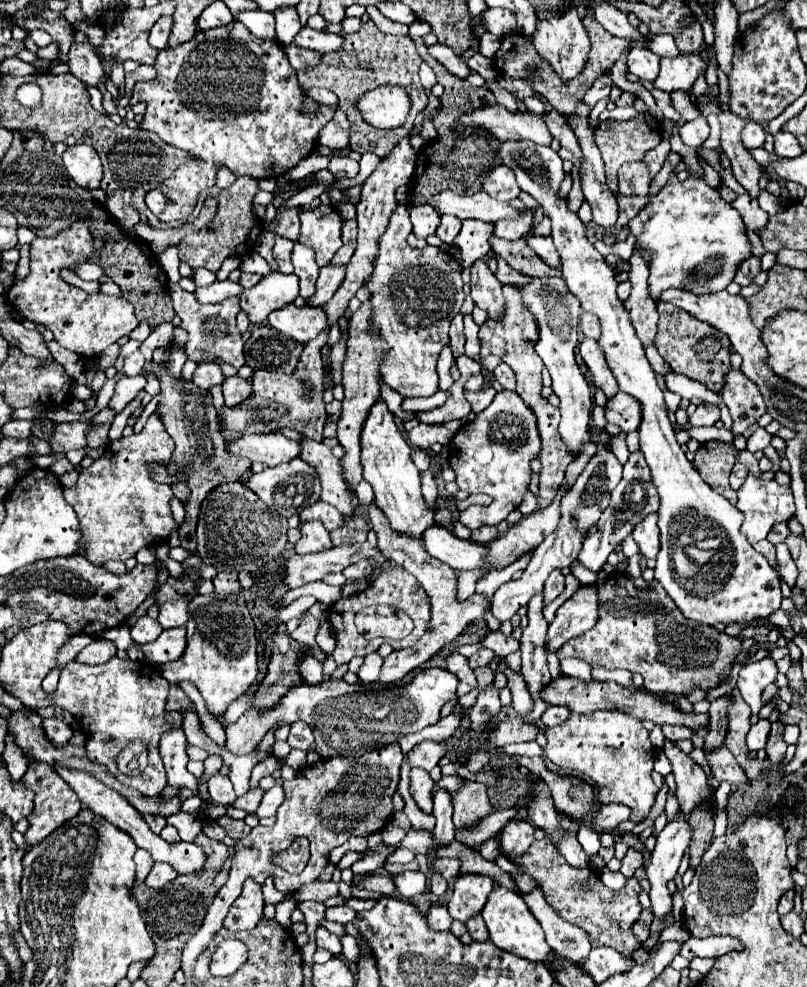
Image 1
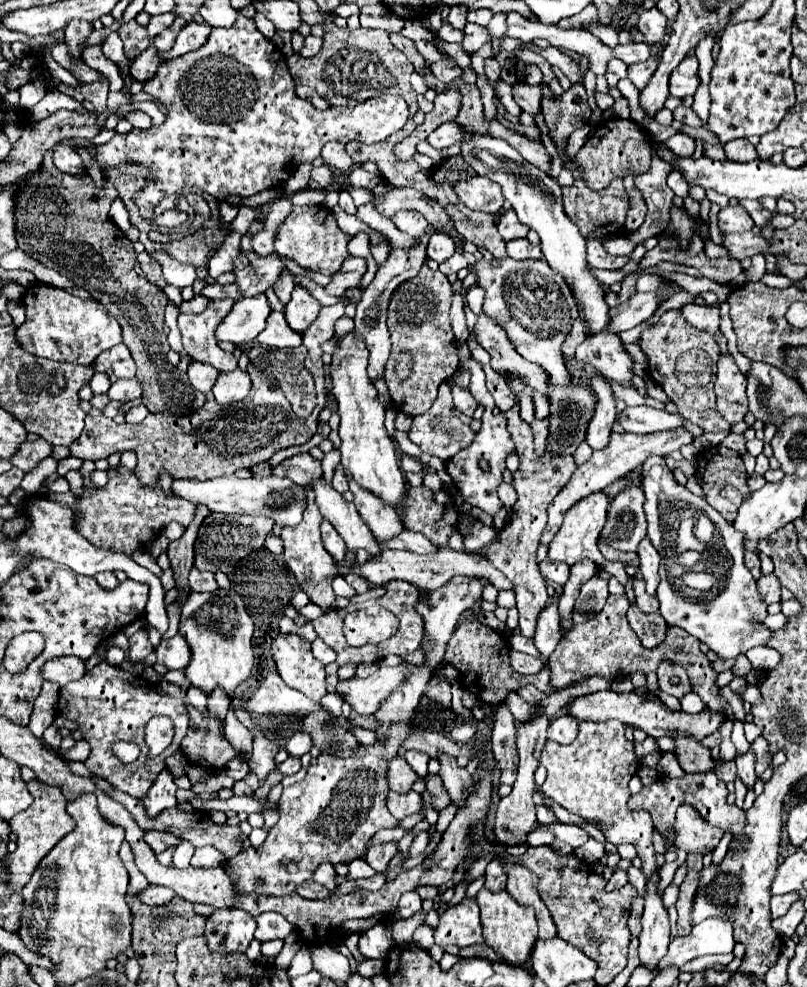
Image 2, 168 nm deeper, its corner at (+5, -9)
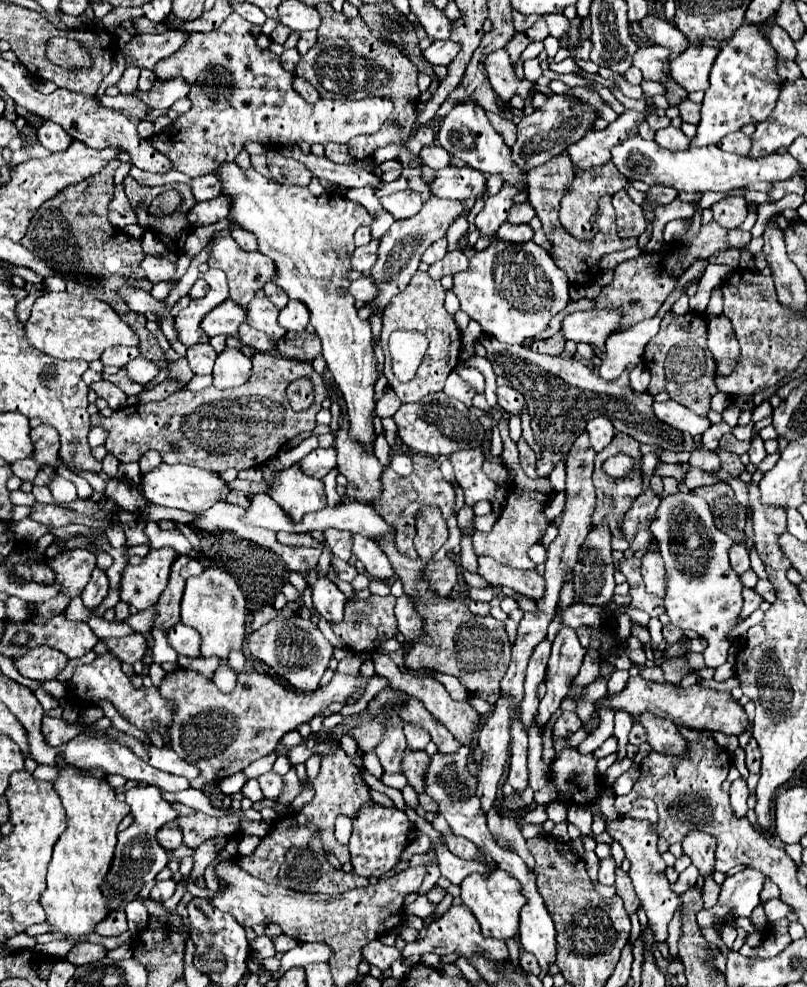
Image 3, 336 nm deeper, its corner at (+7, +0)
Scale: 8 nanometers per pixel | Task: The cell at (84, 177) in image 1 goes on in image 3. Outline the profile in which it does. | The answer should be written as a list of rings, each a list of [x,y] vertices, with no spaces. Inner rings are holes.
[[[45,122],[37,130],[37,138],[49,152],[65,152],[73,142],[73,138],[55,122]]]

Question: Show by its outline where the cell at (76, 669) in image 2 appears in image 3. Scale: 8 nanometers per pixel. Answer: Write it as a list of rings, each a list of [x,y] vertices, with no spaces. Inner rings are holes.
[[[37,646],[13,662],[21,676],[33,680],[55,680],[67,668],[69,658],[51,646]]]

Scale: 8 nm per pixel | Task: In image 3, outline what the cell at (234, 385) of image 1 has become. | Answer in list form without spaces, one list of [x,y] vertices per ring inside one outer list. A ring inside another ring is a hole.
[[[225,348],[213,368],[213,386],[219,390],[235,388],[251,378],[251,360],[235,348]]]

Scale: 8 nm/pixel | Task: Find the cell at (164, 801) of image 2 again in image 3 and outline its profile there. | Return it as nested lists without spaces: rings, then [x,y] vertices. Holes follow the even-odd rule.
[[[137,786],[137,788],[127,790],[125,796],[127,796],[127,804],[129,804],[129,808],[131,808],[135,820],[133,820],[133,824],[131,824],[125,832],[119,832],[119,834],[117,834],[117,836],[119,836],[119,842],[117,842],[117,848],[115,848],[115,858],[113,858],[111,870],[109,870],[109,874],[107,874],[107,880],[105,880],[105,884],[103,884],[103,894],[111,898],[111,910],[115,910],[123,900],[133,900],[133,898],[139,894],[139,890],[143,888],[143,884],[149,882],[149,880],[153,880],[153,878],[167,866],[167,852],[165,852],[163,846],[157,842],[155,834],[157,834],[157,830],[159,830],[163,824],[167,824],[167,822],[171,822],[171,820],[175,820],[175,818],[179,816],[179,814],[171,808],[171,804],[163,798],[163,790],[161,790],[159,786],[145,786],[145,788],[139,788],[139,786]]]

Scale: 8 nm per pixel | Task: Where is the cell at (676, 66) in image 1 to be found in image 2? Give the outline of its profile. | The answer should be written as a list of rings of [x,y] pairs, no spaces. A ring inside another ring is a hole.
[[[685,57],[679,67],[673,71],[671,79],[669,79],[669,91],[673,97],[687,97],[687,95],[695,95],[697,87],[701,85],[699,73],[697,73],[697,57]]]

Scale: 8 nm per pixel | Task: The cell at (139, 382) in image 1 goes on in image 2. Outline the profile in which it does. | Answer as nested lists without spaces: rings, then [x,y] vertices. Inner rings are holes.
[[[133,377],[133,379],[117,379],[111,389],[107,391],[107,395],[115,401],[133,401],[133,399],[139,399],[143,393],[143,387],[141,383]]]

